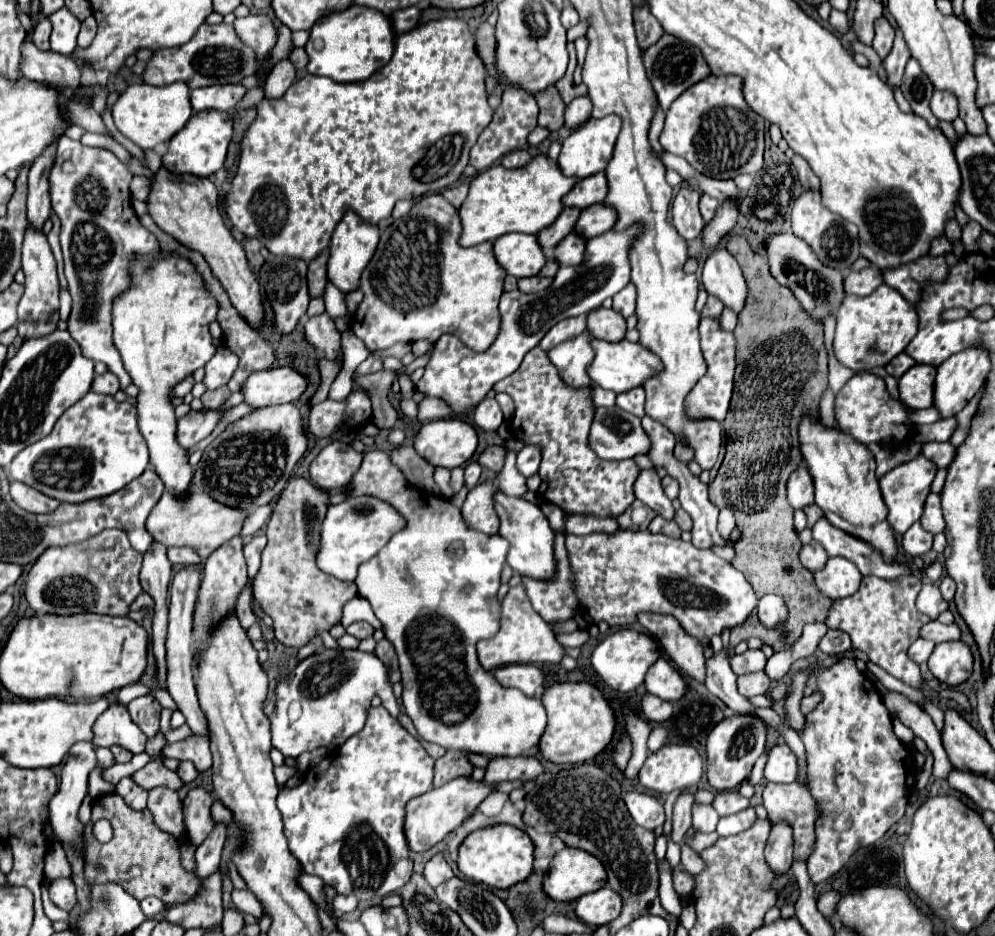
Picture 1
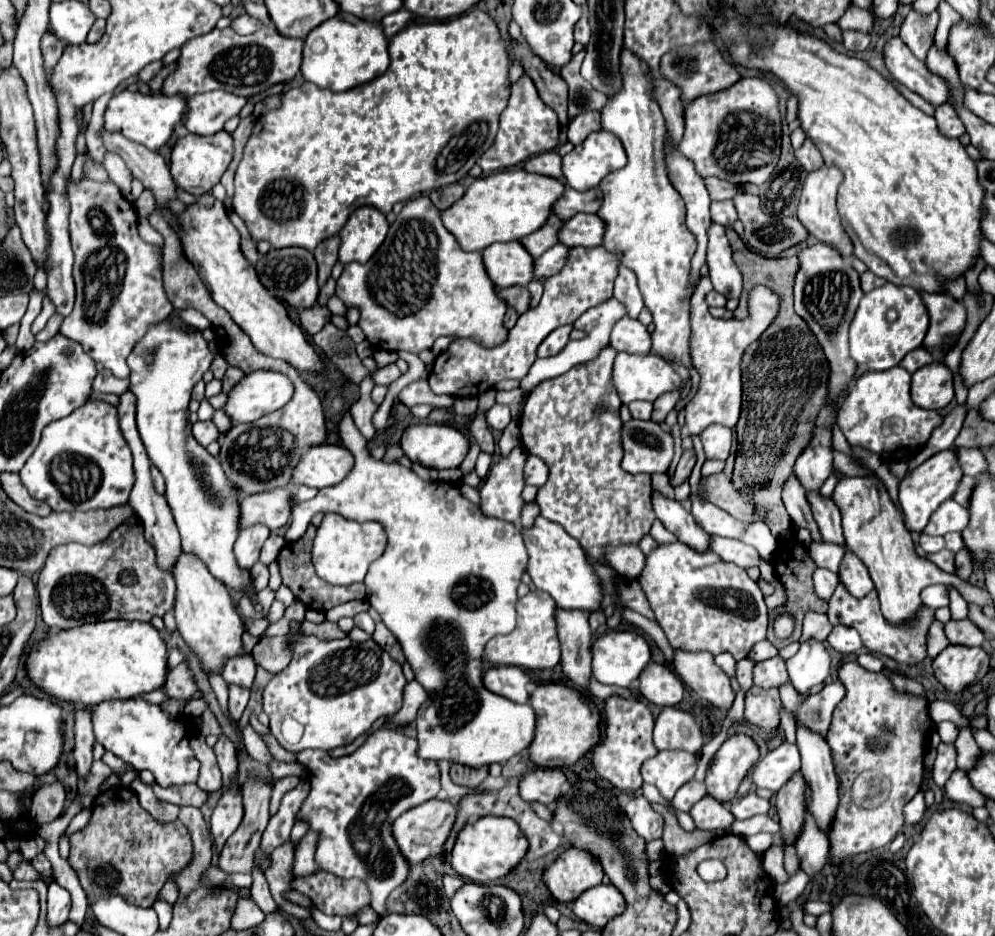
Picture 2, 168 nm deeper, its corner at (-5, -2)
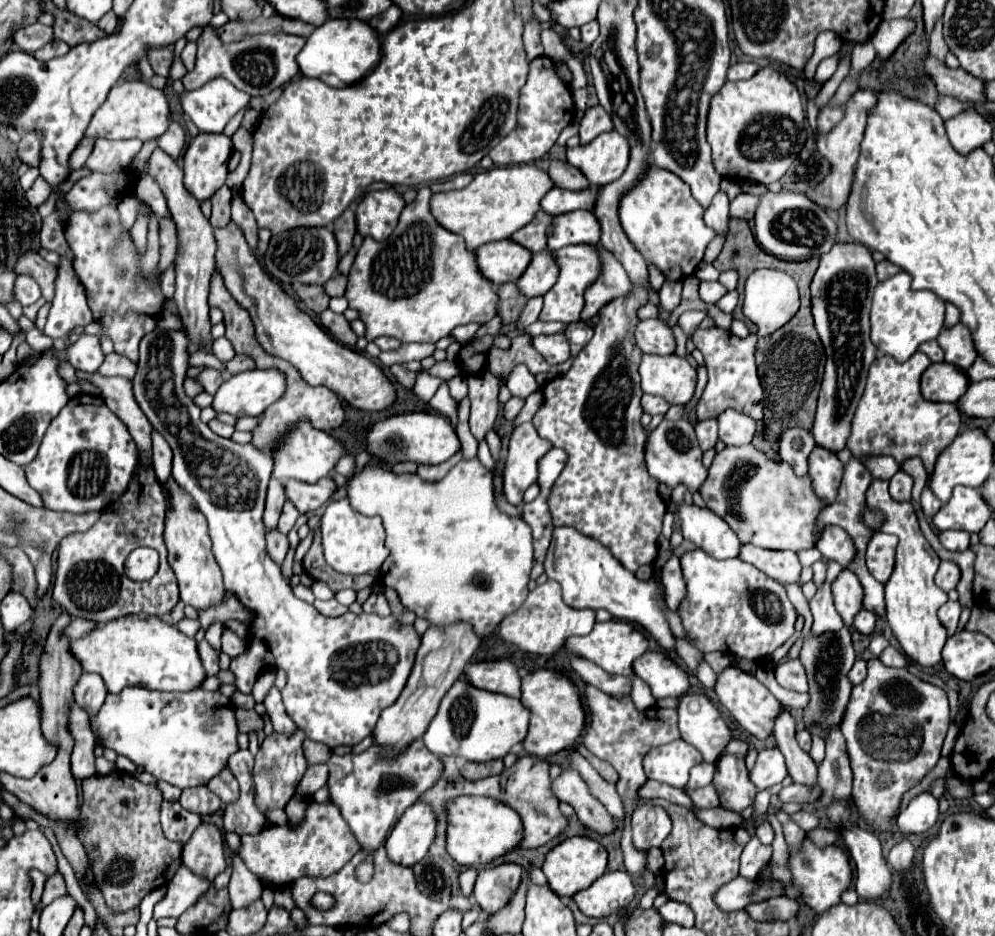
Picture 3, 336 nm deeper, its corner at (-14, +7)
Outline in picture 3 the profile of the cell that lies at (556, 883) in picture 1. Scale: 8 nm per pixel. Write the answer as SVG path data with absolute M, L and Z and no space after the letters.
M570 837L560 845L556 845L546 855L542 871L548 877L548 885L556 895L572 897L578 891L586 889L590 883L594 883L594 879L598 879L606 871L606 865L608 865L608 853L598 841L590 837Z

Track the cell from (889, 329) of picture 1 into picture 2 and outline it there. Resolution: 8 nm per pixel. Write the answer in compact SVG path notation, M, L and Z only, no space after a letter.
M887 282L881 288L865 294L857 308L849 330L851 358L865 370L889 370L897 366L907 352L923 344L927 326L929 314L921 300L921 294L909 286L899 288Z

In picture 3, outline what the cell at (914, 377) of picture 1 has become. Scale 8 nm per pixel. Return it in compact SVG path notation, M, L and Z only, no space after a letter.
M946 361L932 363L922 373L922 397L928 401L958 401L968 389L968 377L956 365Z

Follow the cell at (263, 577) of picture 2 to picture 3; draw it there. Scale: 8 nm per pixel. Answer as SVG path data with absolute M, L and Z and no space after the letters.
M274 531L274 533L268 533L266 535L266 551L270 555L270 559L276 563L276 565L282 565L286 553L288 553L288 539L286 535Z

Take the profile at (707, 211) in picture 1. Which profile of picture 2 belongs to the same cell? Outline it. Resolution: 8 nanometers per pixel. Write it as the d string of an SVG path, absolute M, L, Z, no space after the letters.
M721 200L711 204L711 220L719 222L721 226L731 226L737 220L737 210L733 206L733 200Z

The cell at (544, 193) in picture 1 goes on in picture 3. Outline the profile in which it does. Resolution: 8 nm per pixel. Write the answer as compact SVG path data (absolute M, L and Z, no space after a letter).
M536 165L492 167L478 173L464 189L432 195L430 209L440 225L456 235L462 235L466 239L466 247L474 251L488 241L508 239L514 231L528 225L540 211L542 197L552 187L554 181L550 179L550 175Z

